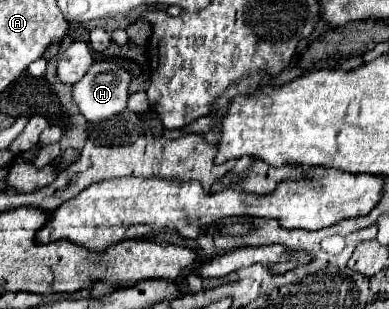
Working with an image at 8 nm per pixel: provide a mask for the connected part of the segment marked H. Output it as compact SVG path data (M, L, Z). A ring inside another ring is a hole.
M100 61L74 85L74 99L88 121L120 115L128 103L130 73L114 63Z

